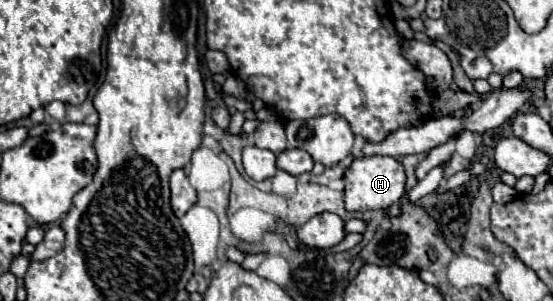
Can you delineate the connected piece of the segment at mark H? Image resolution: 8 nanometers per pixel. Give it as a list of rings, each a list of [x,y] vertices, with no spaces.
[[[371,156],[355,158],[347,168],[345,176],[345,208],[349,212],[357,210],[385,210],[391,204],[399,202],[405,194],[405,172],[403,164],[391,156]]]

